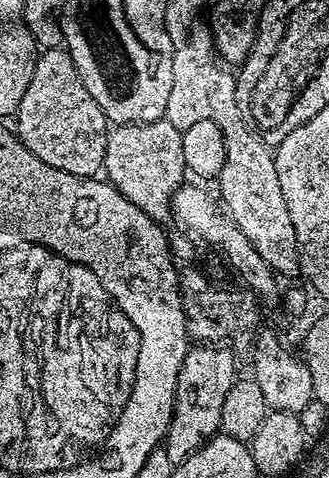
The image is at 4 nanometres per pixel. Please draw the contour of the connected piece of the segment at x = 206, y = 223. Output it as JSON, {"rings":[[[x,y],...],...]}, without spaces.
{"rings":[[[184,183],[182,187],[178,188],[172,201],[174,219],[179,219],[188,228],[186,231],[194,234],[200,241],[203,239],[207,243],[219,247],[227,255],[227,260],[231,263],[232,268],[243,275],[243,280],[247,283],[244,285],[254,292],[256,297],[262,298],[264,301],[267,299],[271,304],[279,304],[281,288],[279,290],[278,282],[280,283],[280,281],[275,272],[266,264],[265,259],[257,254],[257,250],[253,248],[249,239],[245,238],[245,234],[241,232],[230,216],[225,214],[224,209],[217,203],[216,197],[212,196],[195,184]]]}

